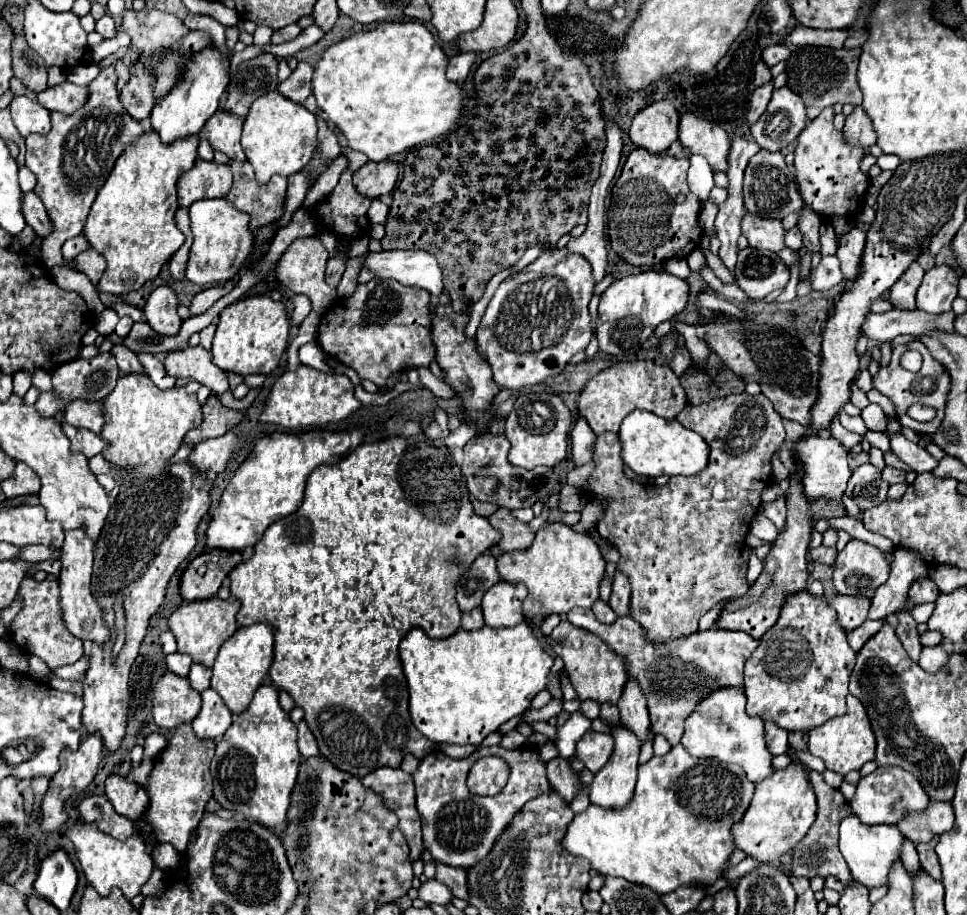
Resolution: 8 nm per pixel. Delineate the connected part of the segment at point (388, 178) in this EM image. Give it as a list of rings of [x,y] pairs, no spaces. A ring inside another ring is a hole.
[[[383,160],[383,162],[367,162],[365,166],[355,172],[353,184],[359,190],[359,194],[377,198],[383,194],[389,194],[395,184],[397,184],[399,168],[393,160]]]

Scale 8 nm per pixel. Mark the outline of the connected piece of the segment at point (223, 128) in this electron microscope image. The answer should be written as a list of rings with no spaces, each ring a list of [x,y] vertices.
[[[217,112],[213,114],[213,118],[209,118],[205,126],[205,136],[213,150],[227,154],[231,160],[245,162],[245,152],[239,144],[241,130],[243,130],[241,118],[235,118],[235,114]]]

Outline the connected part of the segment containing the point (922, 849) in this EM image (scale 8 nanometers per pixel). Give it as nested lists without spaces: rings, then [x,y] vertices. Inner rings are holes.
[[[937,836],[927,844],[917,844],[915,848],[919,852],[923,872],[927,872],[935,880],[941,880],[941,868],[939,868],[939,860],[937,860],[937,854],[935,854],[935,844],[937,844]]]

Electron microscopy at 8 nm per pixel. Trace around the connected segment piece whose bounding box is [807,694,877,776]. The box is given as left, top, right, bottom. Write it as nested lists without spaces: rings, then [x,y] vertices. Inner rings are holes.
[[[847,696],[847,714],[839,718],[831,718],[831,722],[825,722],[823,726],[807,732],[807,748],[811,754],[819,756],[827,770],[833,770],[837,774],[847,774],[851,770],[861,770],[865,762],[875,760],[875,736],[867,718],[867,712],[863,704],[855,696]]]

